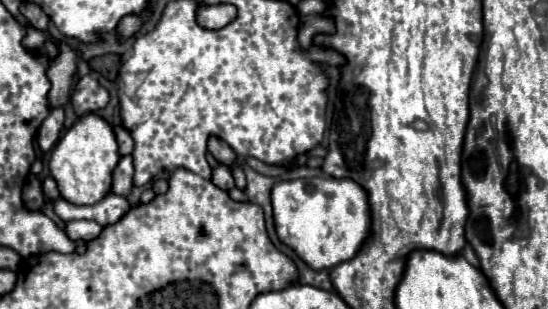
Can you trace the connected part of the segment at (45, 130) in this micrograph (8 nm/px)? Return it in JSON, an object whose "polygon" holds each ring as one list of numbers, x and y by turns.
{"polygon":[[59,108,59,110,53,110,41,124,39,132,37,132,37,144,39,144,39,150,41,154,47,154,55,142,59,140,59,134,63,129,65,120,64,109]]}

